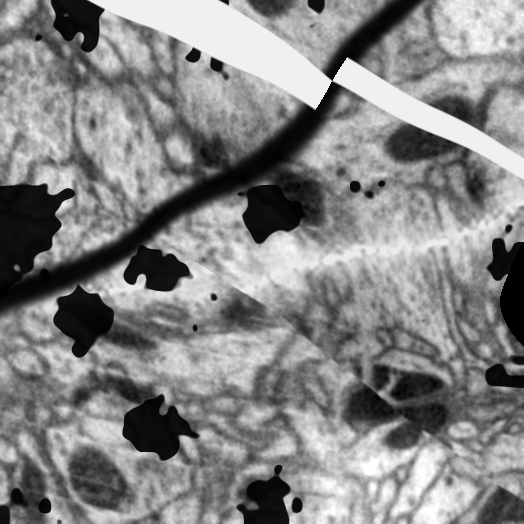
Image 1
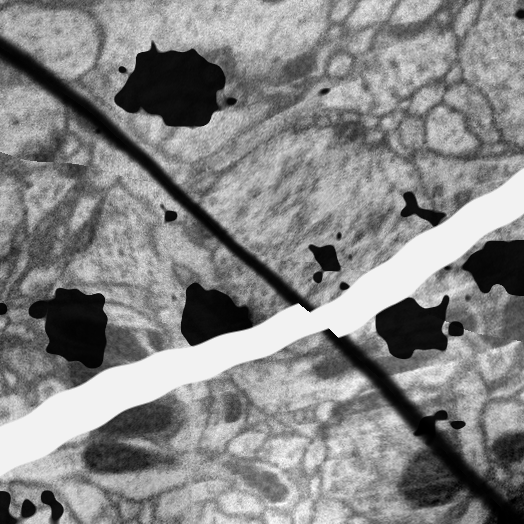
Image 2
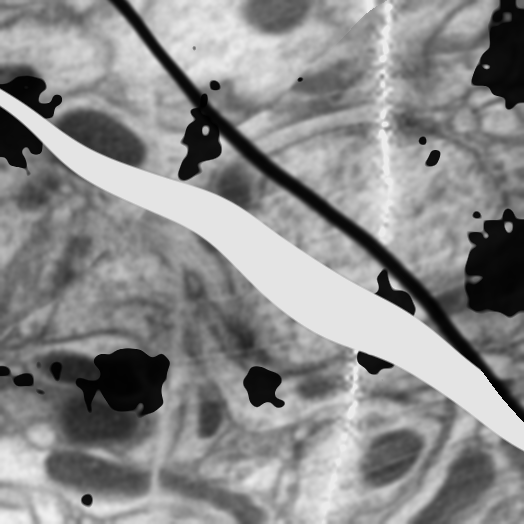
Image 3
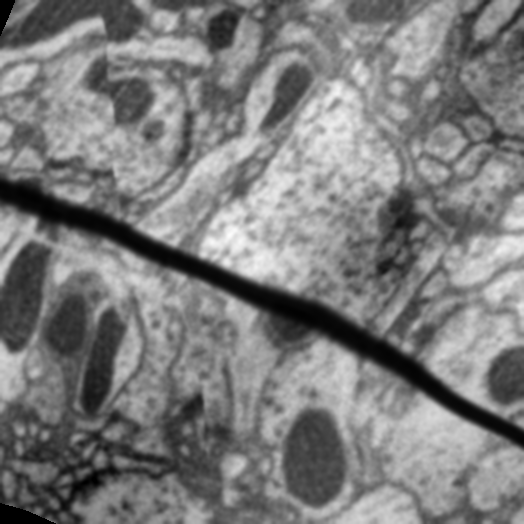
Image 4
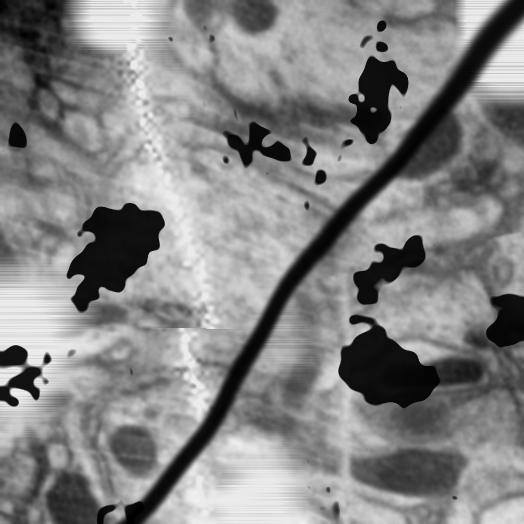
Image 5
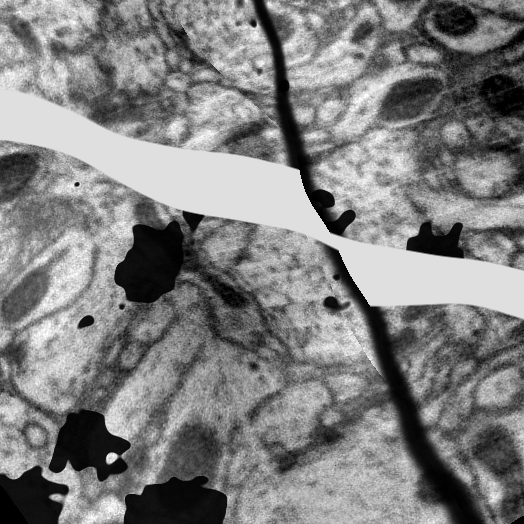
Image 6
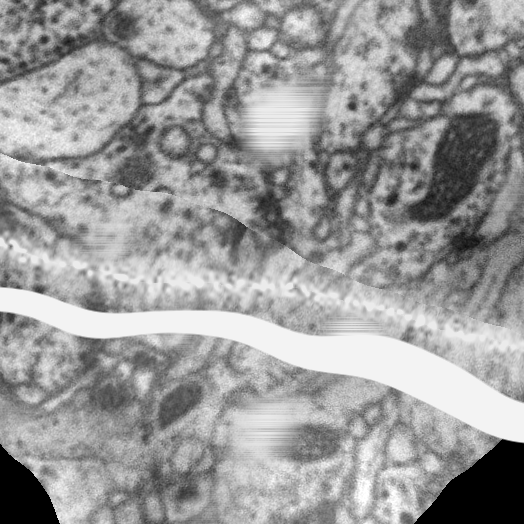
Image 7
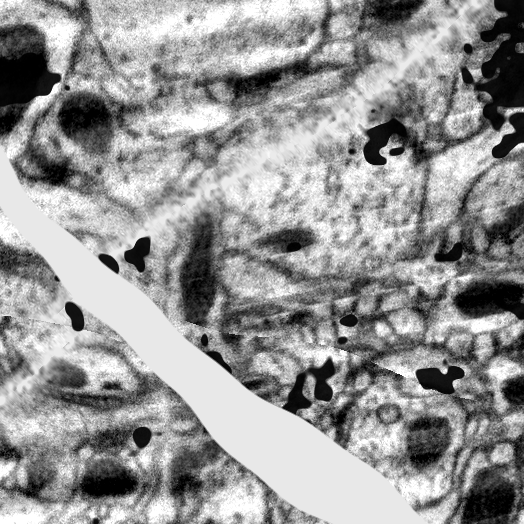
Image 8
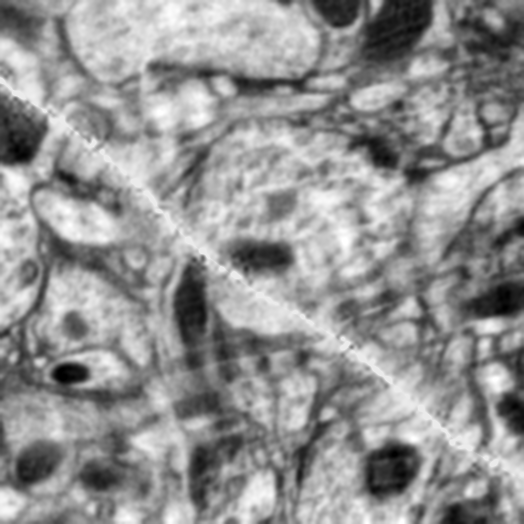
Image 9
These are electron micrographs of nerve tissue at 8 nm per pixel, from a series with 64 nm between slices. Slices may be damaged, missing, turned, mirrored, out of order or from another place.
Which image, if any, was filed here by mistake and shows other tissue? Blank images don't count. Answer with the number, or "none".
7

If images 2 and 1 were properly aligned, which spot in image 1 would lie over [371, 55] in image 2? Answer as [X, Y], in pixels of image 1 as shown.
[145, 136]

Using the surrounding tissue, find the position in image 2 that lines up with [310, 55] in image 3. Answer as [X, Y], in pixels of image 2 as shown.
[298, 20]

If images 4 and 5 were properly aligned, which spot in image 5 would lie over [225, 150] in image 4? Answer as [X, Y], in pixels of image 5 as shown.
[144, 349]

